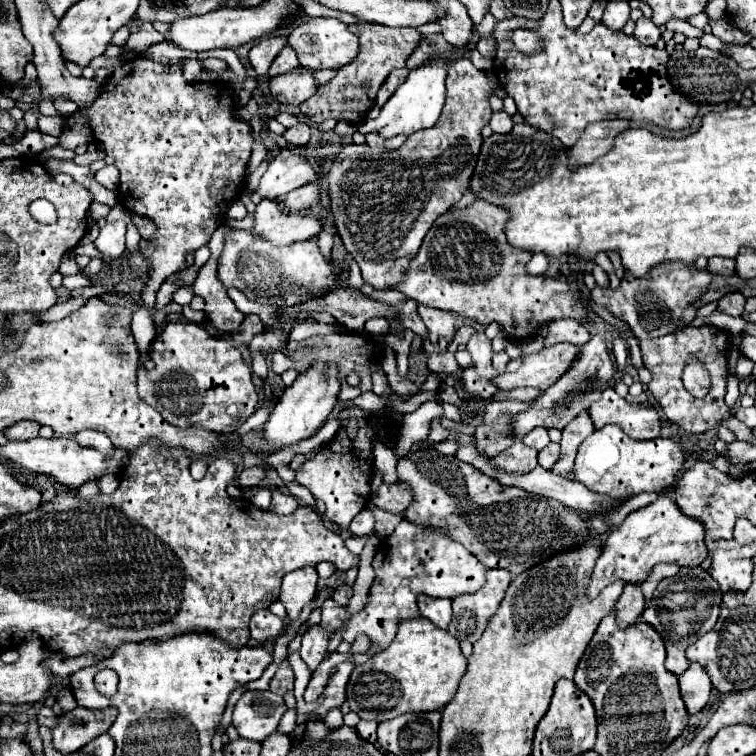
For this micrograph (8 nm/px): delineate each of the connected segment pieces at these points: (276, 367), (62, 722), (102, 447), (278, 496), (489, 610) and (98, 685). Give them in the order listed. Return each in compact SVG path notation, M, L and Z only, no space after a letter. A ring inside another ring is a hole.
M275 351L275 353L273 353L273 357L271 357L271 363L273 363L271 367L273 367L273 371L275 371L277 375L281 375L281 373L283 373L283 371L287 371L289 367L293 367L293 363L285 357L285 353L283 353L283 351Z
M75 707L73 711L57 717L57 725L51 727L51 743L63 755L71 755L97 735L105 733L105 727L109 725L109 719L113 719L113 715L117 715L113 707L105 711L105 719L101 719L101 715L97 715L95 711Z
M85 429L85 431L79 431L79 433L75 435L75 439L77 439L81 445L85 445L85 447L91 447L91 449L101 451L101 455L105 455L105 457L115 451L111 439L109 439L105 433L101 433L101 431Z
M273 491L273 501L269 505L269 511L277 515L287 515L287 513L297 511L297 507L299 507L299 501L293 495L283 493L283 491Z
M487 569L487 581L479 591L453 599L453 619L447 631L459 641L477 641L487 627L487 621L495 615L501 599L505 597L509 583L509 571Z
M111 669L99 671L95 675L95 689L105 697L113 697L117 693L117 675Z

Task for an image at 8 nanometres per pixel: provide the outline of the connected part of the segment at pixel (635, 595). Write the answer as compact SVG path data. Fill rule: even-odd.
M637 583L625 585L623 595L619 597L619 601L615 605L619 627L627 627L627 625L635 623L643 611L643 607L645 607L645 597L641 591L641 585L637 585Z

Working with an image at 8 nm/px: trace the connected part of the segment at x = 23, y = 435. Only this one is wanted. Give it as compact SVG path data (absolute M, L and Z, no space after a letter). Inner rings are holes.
M21 421L21 423L7 427L5 435L7 435L7 439L33 439L39 435L39 429L41 429L41 425L35 421Z

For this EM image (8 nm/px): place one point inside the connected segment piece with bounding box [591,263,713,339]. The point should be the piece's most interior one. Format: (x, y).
(662, 302)

